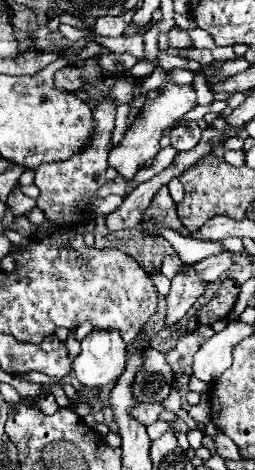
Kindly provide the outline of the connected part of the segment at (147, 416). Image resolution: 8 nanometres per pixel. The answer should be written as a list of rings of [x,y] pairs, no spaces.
[[[141,404],[141,406],[137,406],[137,410],[133,410],[133,414],[137,414],[137,418],[141,418],[141,422],[145,426],[149,426],[159,418],[159,414],[163,410],[165,410],[163,404]]]

